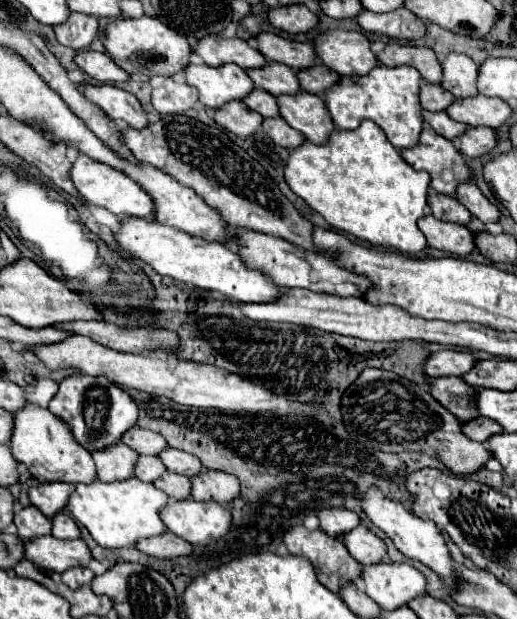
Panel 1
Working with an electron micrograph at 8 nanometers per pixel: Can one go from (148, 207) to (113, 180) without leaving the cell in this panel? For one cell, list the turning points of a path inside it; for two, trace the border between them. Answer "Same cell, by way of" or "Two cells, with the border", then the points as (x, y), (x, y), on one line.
Same cell, by way of (139, 208)

